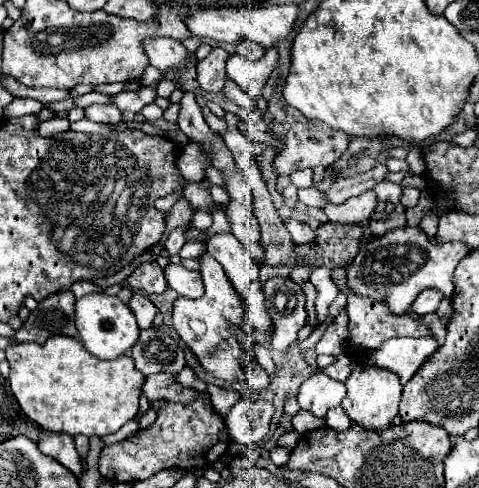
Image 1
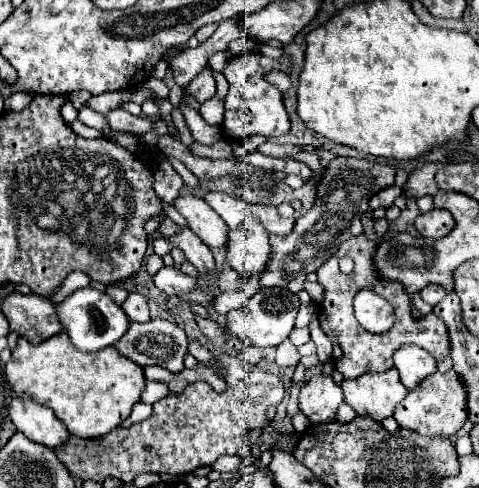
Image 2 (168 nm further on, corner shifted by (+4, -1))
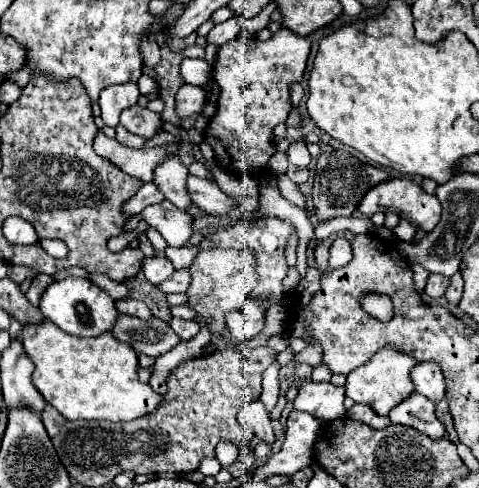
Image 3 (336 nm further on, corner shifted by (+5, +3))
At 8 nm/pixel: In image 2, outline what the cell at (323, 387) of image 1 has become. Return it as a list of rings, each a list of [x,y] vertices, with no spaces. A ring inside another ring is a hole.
[[[326,374],[312,376],[300,388],[300,410],[308,416],[312,424],[332,422],[336,408],[342,404],[342,390]]]

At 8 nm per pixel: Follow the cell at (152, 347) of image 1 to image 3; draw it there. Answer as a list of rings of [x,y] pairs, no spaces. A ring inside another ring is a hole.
[[[119,314],[111,332],[117,340],[129,344],[137,354],[149,356],[165,354],[181,342],[181,338],[171,330],[171,326],[159,318],[143,322],[135,316]]]

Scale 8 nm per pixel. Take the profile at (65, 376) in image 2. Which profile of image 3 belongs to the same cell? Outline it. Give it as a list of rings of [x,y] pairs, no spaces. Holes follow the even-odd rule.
[[[43,320],[39,324],[25,324],[21,332],[21,342],[25,346],[25,352],[35,364],[33,372],[33,384],[41,392],[41,396],[59,410],[59,414],[65,420],[109,420],[109,422],[127,422],[135,420],[139,416],[147,416],[163,404],[163,396],[157,394],[149,384],[141,384],[137,378],[137,354],[129,344],[123,344],[113,338],[111,332],[101,334],[97,338],[75,338],[71,334],[65,334],[55,324]]]

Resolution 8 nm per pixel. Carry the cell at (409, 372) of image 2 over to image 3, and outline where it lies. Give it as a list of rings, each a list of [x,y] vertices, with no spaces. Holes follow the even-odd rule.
[[[421,362],[411,372],[415,390],[433,402],[441,402],[445,396],[445,380],[439,364]]]

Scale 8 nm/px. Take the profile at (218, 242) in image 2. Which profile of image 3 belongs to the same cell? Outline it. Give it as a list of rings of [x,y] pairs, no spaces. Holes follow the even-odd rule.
[[[171,154],[153,170],[153,184],[167,200],[171,200],[181,210],[187,210],[187,206],[193,204],[187,194],[187,174],[187,166],[183,166],[179,154]]]

